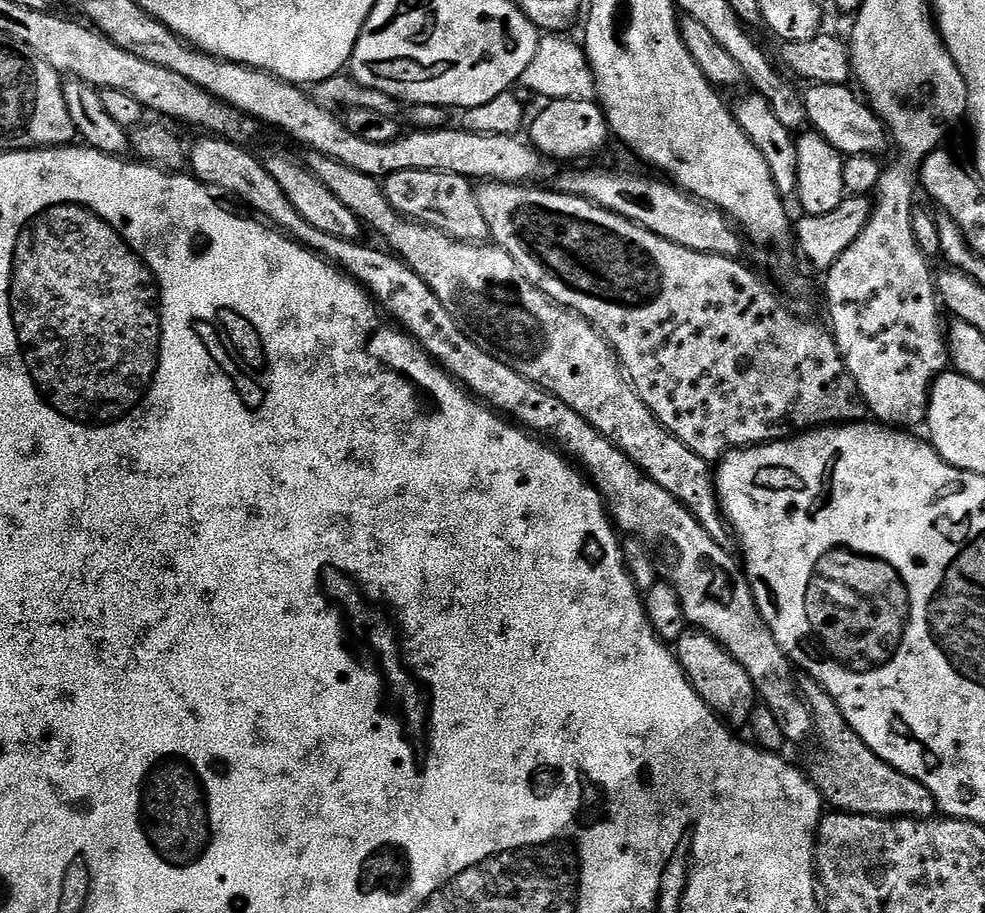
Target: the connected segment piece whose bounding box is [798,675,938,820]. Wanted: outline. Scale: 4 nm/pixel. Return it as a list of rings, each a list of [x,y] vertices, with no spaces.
[[[801,675],[798,683],[800,695],[808,701],[808,709],[812,711],[812,717],[816,723],[815,739],[817,741],[820,739],[820,744],[824,747],[824,753],[820,756],[820,764],[814,765],[812,772],[810,771],[810,779],[812,785],[819,790],[820,798],[825,805],[831,806],[838,812],[853,812],[863,816],[891,816],[893,818],[926,820],[937,815],[936,799],[932,797],[930,790],[926,790],[926,786],[922,786],[922,782],[902,774],[894,766],[890,766],[885,760],[878,758],[874,754],[874,750],[870,750],[870,746],[866,746],[866,742],[862,742],[862,738],[858,738],[855,730],[848,725],[842,710],[836,705],[834,698],[830,698],[830,694],[822,685],[806,675]]]

